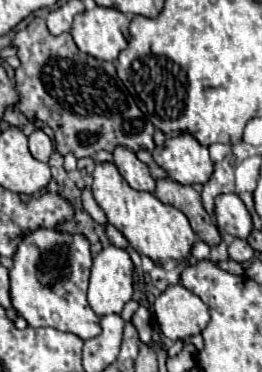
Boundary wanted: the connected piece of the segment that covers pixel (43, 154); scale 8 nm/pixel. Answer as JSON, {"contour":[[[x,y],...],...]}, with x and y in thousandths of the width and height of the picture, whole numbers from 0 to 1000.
{"contour":[[[130,349],[115,366],[107,366],[107,382],[115,382],[115,414],[153,430],[153,435],[183,435],[191,430],[191,414],[198,414],[198,376],[160,355],[160,349]]]}

